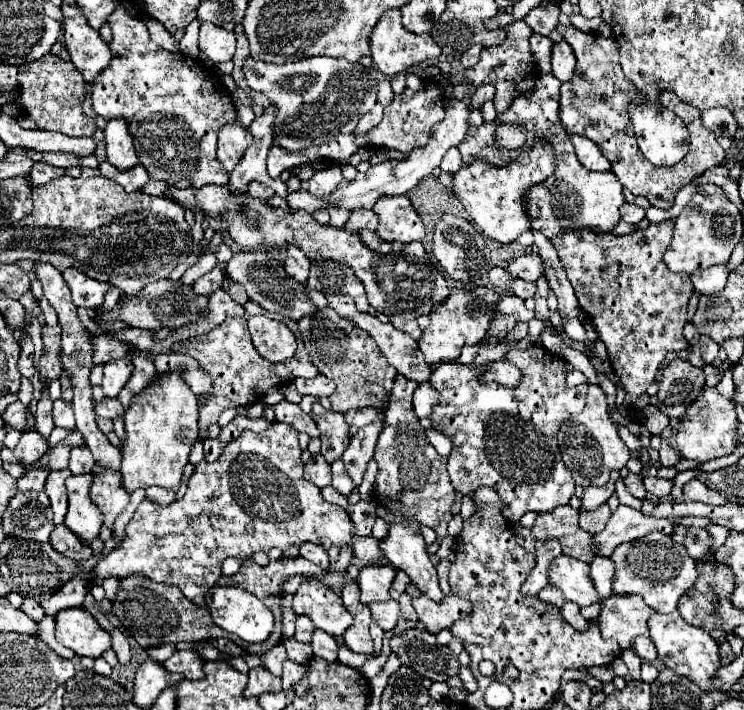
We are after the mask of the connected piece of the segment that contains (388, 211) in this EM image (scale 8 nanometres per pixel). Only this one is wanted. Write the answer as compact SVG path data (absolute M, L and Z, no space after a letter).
M408 194L382 196L374 208L380 216L380 226L376 228L376 232L382 240L402 244L424 240L424 222L420 214L414 210Z

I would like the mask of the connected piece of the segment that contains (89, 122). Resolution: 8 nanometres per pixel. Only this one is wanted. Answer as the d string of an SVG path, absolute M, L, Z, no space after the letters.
M46 54L40 60L30 60L20 66L18 102L22 108L20 114L42 130L56 130L66 136L92 136L96 130L96 122L82 112L84 78L76 72L74 64L66 64L54 54Z

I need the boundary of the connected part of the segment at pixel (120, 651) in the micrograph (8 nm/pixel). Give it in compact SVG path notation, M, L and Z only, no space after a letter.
M116 636L116 638L112 640L112 650L116 652L116 656L118 656L118 662L120 662L120 664L128 664L128 662L132 660L130 644L128 644L128 640L126 640L126 638Z

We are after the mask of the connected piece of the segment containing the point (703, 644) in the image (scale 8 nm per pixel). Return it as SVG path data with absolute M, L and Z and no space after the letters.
M654 612L648 618L648 632L652 642L656 644L658 650L658 658L676 674L680 676L688 676L692 682L700 684L700 688L704 688L704 692L712 690L712 676L716 672L716 668L720 666L720 658L718 658L718 642L704 630L698 626L688 624L680 612L672 612L672 614L660 614Z

